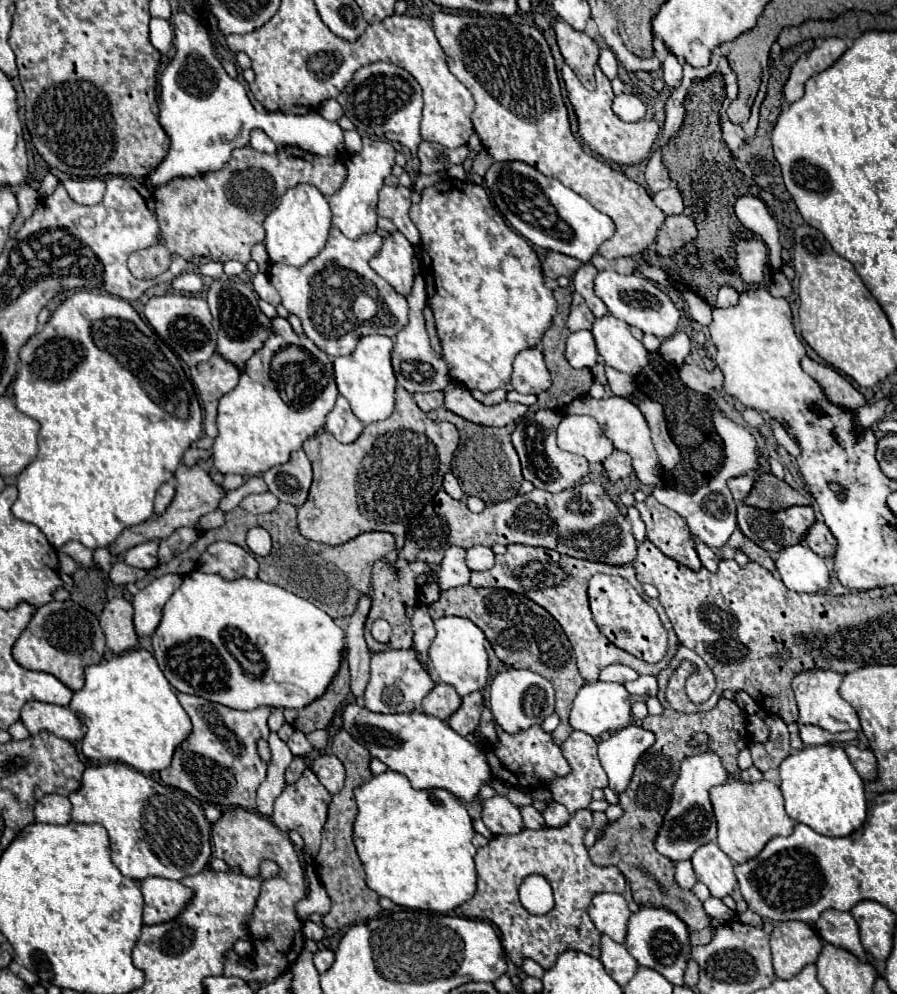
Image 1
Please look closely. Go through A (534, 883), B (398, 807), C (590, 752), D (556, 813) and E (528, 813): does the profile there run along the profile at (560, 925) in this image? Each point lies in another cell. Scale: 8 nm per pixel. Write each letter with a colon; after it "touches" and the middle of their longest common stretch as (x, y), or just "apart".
A: touches (551, 890)
B: touches (476, 880)
C: touches (579, 809)
D: touches (560, 826)
E: touches (534, 829)

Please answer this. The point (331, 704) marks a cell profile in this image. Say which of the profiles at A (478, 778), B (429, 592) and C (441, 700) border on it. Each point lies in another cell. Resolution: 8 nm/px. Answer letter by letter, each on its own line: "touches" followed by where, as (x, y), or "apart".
A: touches (343, 704)
B: apart
C: apart

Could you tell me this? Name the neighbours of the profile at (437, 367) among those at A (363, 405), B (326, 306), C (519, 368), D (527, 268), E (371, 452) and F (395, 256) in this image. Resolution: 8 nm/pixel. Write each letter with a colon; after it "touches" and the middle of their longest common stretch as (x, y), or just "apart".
A: touches (391, 363)
B: touches (407, 317)
C: apart
D: touches (425, 287)
E: touches (405, 389)
F: touches (412, 285)

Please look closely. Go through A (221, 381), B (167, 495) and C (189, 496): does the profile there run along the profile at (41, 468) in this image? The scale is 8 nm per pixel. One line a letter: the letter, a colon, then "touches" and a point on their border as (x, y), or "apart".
A: touches (199, 400)
B: touches (155, 495)
C: touches (128, 527)

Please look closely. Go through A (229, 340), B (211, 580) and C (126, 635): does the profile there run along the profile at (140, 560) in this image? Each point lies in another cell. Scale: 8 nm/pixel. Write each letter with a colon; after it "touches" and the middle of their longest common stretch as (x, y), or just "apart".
A: apart
B: apart
C: apart

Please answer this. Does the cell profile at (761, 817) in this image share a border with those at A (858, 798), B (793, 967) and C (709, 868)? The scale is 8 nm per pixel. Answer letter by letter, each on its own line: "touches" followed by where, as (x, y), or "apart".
A: touches (784, 805)
B: apart
C: touches (724, 852)

